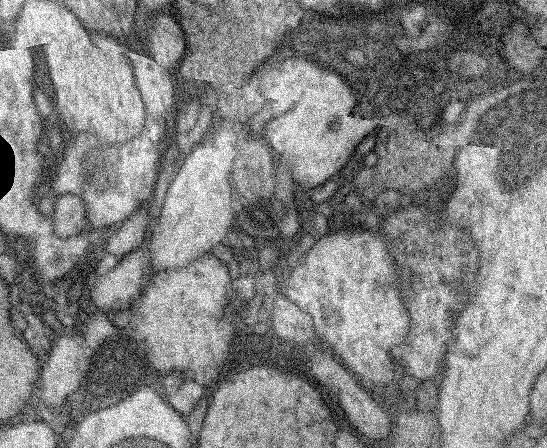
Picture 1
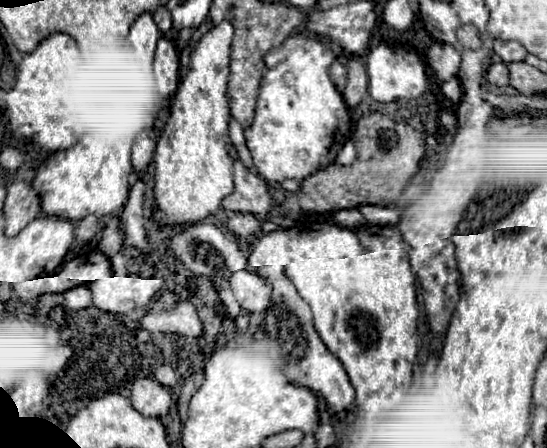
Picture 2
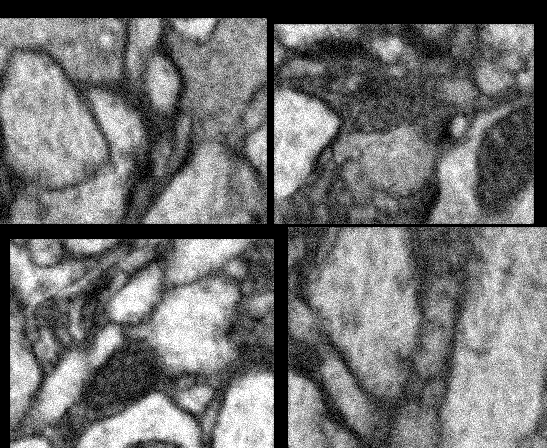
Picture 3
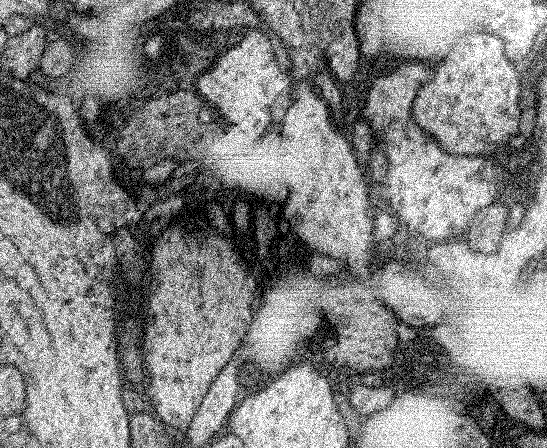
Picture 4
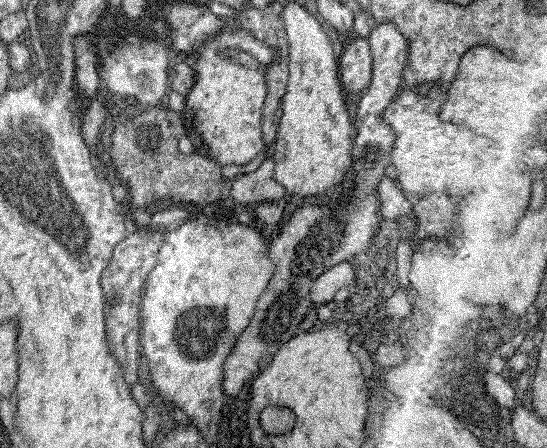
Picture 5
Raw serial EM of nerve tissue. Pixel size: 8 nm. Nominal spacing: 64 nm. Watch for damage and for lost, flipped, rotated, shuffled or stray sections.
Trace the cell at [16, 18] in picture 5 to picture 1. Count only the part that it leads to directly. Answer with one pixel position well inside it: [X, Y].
[545, 32]

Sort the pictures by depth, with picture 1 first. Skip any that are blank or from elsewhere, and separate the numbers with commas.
1, 3, 4, 2, 5

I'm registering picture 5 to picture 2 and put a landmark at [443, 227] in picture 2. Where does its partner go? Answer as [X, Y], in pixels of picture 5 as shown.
[95, 231]

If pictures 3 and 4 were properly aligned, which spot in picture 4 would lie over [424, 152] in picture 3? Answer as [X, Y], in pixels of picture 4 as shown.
[124, 133]

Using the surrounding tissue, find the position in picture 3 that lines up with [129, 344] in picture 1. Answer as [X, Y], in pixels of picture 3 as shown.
[138, 353]

